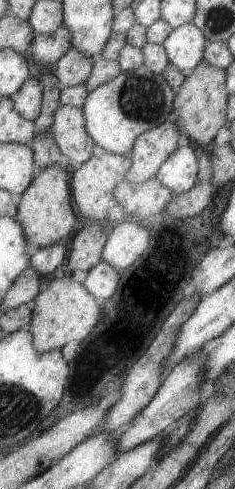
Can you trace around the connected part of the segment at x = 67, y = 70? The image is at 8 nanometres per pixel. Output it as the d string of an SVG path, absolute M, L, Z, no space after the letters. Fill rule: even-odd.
M71 48L53 67L58 76L58 86L65 89L68 87L86 84L94 70L94 60L86 58L80 50Z

